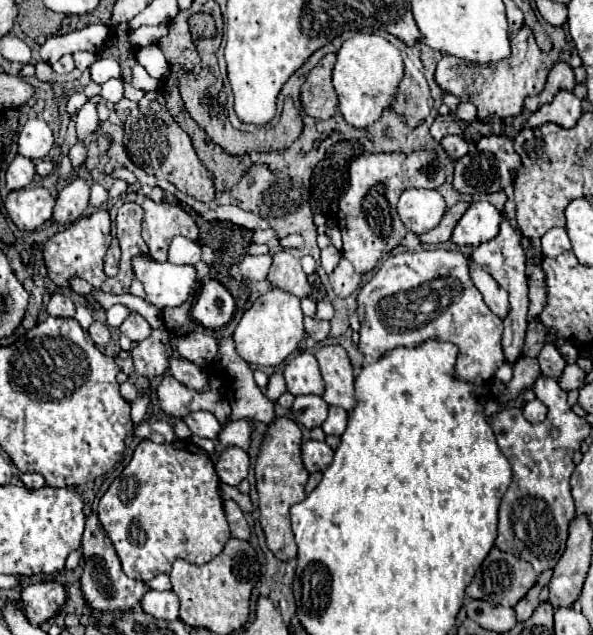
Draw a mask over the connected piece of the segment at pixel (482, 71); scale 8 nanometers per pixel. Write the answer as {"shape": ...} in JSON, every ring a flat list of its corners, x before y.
{"shape":[[541,19,545,31,549,33,551,39,551,51,543,53,537,43,533,41,531,35,527,37,513,37,511,39,511,55,503,61,497,63,489,63,489,65,477,65,453,55,445,55,439,63,437,63,437,71,435,71,435,81,439,83,439,87,445,93,453,93,459,99,471,97,473,103,477,105,477,115,479,119,485,117,509,117,509,115,519,115,523,109,523,101,527,95,537,95,541,93,541,89,545,87,545,79,549,69,553,67,553,63,557,61,559,53,565,47,565,33,561,27,553,27,549,23,545,23]]}

